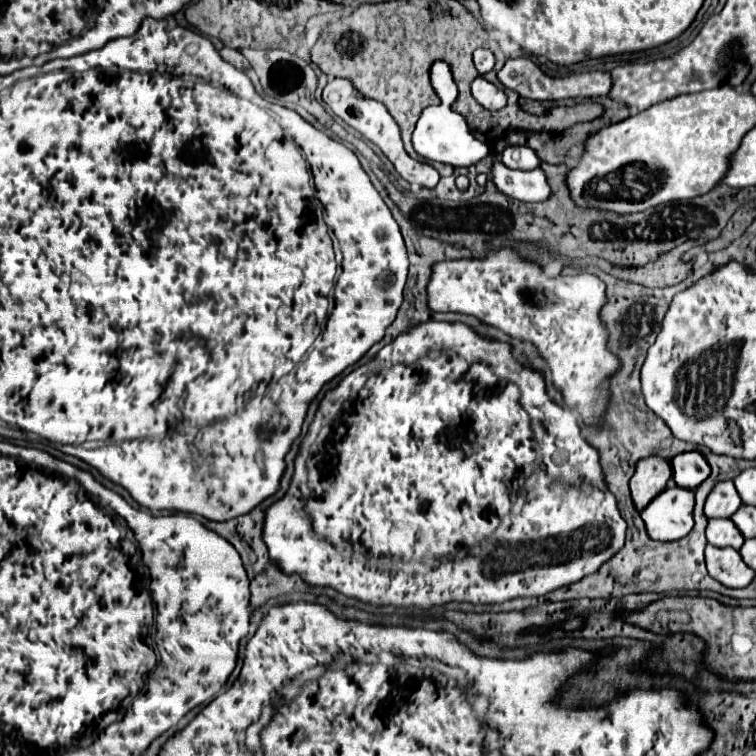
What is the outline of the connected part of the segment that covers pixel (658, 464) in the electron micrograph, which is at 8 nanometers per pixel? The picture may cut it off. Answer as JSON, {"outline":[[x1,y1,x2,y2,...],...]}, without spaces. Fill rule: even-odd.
{"outline":[[647,456,645,460,639,460,631,478,631,498,635,508,643,510,659,492,663,492,671,474,669,460,661,460,661,456]]}

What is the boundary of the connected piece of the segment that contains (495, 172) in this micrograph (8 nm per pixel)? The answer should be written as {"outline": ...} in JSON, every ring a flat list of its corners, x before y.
{"outline":[[499,158,491,166,491,180,499,192,521,202,543,202,549,196,549,184,541,168,521,172,507,168]]}

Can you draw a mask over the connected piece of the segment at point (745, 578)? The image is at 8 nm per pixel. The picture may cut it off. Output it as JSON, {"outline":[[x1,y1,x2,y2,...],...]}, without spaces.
{"outline":[[707,544,705,560,709,574,727,588,743,588,755,576,735,548,717,548]]}

